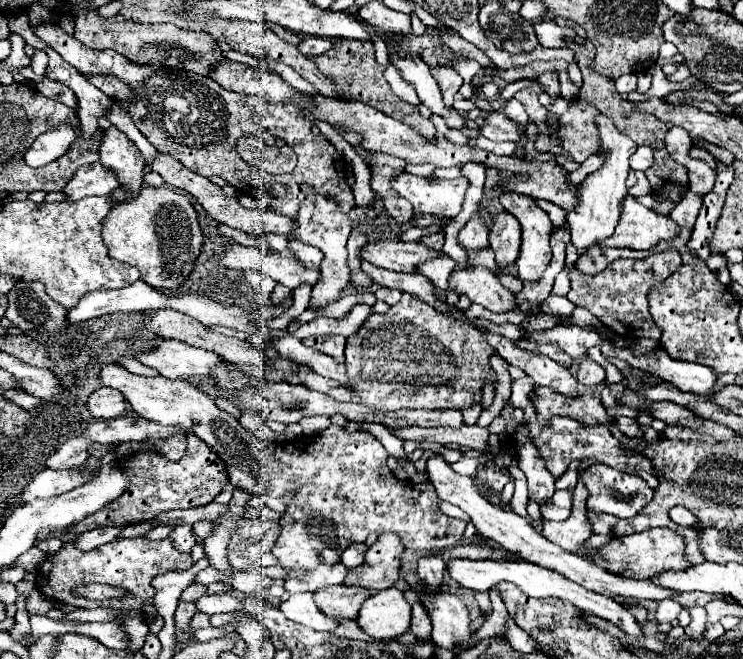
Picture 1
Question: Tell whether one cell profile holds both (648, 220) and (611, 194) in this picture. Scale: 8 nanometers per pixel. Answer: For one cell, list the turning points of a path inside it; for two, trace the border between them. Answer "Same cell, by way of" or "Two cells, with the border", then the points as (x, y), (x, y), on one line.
Two cells, with the border (600, 244), (601, 241), (608, 239), (615, 232), (617, 223), (619, 222), (619, 217), (621, 216), (621, 205), (624, 204), (625, 197), (628, 195)

